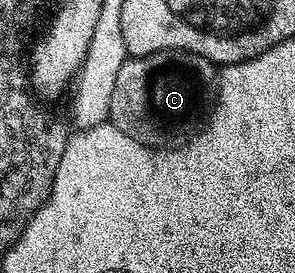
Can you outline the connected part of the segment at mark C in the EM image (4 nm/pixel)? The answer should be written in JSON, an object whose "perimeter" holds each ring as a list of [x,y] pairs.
{"perimeter":[[[162,50],[157,52],[157,55],[159,58],[155,58],[152,54],[131,56],[128,57],[125,64],[121,64],[121,72],[117,72],[117,81],[113,84],[113,100],[111,101],[111,117],[109,121],[112,126],[121,128],[121,132],[125,132],[125,136],[133,136],[133,140],[137,140],[142,146],[170,148],[180,145],[200,125],[205,112],[210,111],[217,93],[217,66],[216,63],[211,62],[208,58],[197,56],[191,50]]]}

